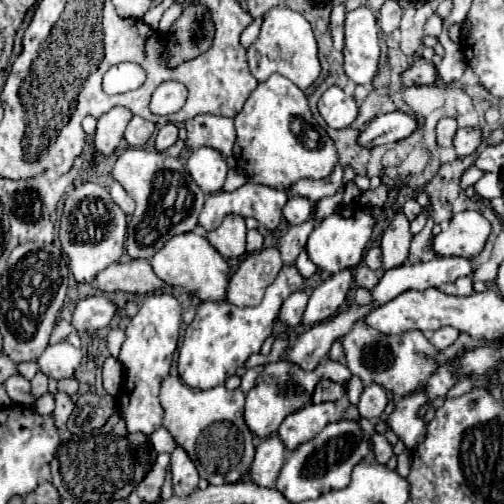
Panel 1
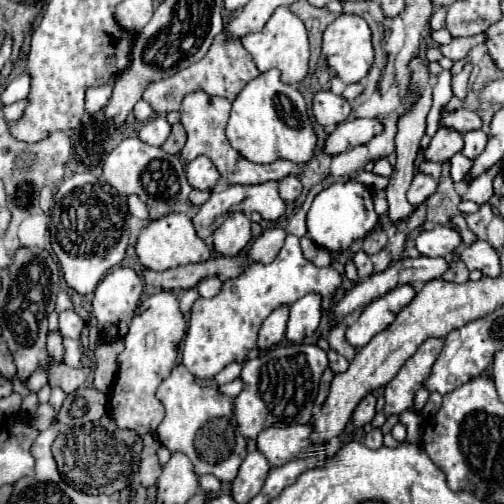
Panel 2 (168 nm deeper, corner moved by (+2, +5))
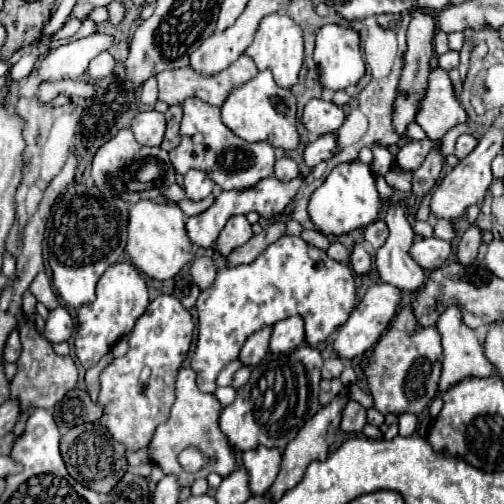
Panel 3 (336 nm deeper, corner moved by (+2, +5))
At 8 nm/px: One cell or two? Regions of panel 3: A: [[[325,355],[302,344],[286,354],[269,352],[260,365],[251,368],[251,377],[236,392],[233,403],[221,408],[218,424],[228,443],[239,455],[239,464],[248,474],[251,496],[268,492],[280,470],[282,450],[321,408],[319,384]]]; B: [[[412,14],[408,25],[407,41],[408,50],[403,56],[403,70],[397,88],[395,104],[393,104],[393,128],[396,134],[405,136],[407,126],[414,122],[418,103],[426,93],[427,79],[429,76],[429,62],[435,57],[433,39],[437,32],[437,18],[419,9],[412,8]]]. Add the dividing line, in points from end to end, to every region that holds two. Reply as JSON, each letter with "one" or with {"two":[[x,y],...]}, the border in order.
{"A":{"two":[[281,450],[275,447],[258,445],[239,453]]},"B":"one"}

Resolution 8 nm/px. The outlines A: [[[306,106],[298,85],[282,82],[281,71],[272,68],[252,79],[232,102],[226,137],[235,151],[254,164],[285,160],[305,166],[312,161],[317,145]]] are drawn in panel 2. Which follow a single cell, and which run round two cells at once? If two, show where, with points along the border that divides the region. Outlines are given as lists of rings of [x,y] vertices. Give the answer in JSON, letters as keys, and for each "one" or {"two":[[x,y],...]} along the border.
{"A":"one"}

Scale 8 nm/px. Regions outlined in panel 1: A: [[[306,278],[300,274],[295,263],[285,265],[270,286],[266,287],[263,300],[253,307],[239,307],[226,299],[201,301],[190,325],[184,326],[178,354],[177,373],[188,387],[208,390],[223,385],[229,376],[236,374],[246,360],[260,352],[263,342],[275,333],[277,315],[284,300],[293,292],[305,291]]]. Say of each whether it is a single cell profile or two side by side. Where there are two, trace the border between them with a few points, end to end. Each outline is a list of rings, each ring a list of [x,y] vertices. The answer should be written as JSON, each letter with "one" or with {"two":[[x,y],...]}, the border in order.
{"A":"one"}

